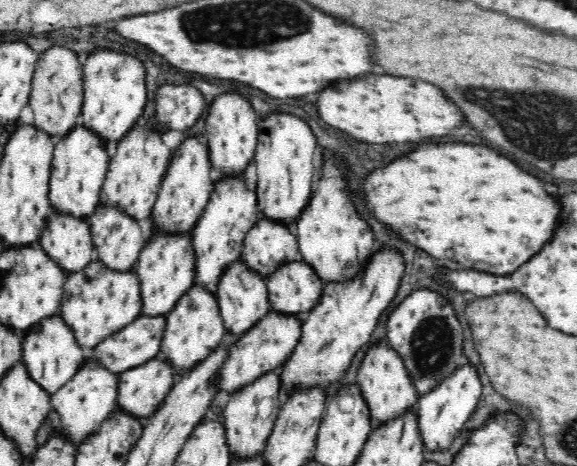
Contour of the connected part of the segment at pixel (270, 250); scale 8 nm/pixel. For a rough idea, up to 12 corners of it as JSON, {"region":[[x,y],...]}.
{"region":[[261,217],[243,240],[240,261],[267,279],[301,263],[297,238]]}

